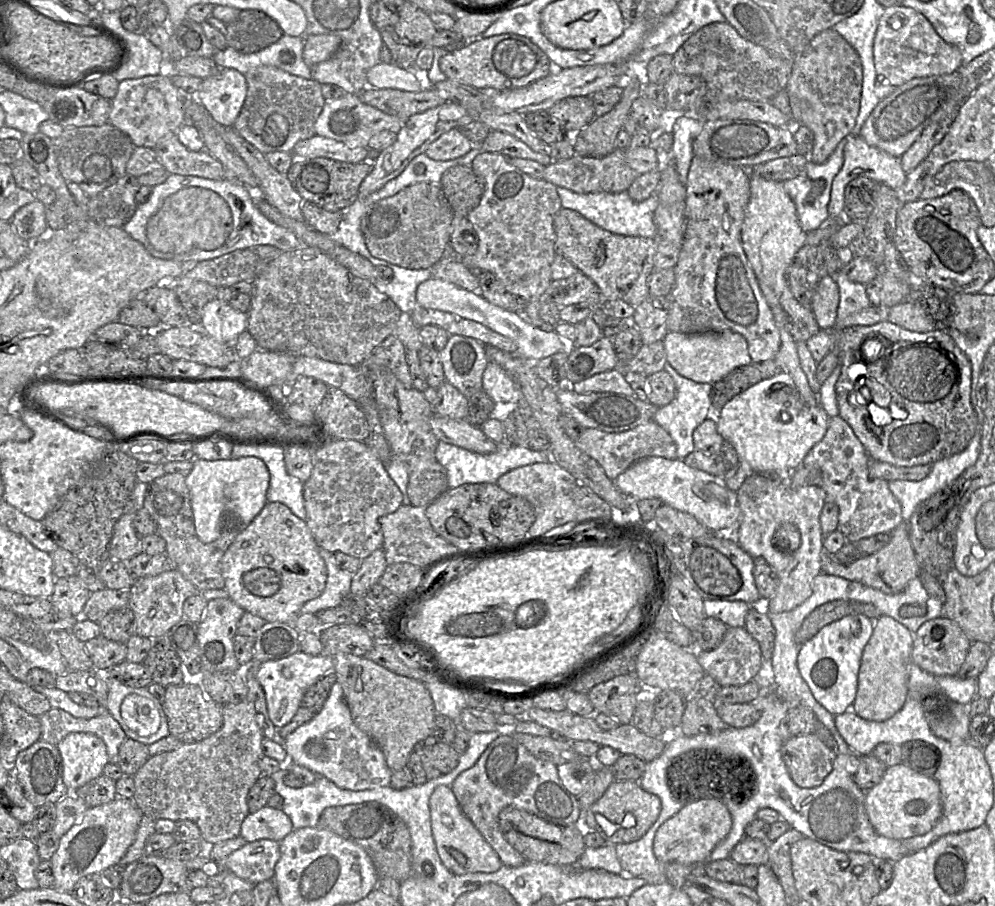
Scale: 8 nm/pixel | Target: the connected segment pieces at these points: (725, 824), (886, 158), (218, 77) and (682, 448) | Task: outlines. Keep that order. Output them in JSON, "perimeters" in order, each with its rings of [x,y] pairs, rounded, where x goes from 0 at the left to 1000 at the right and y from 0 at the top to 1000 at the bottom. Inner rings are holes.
{"perimeters":[[[[710,880],[691,885],[661,914],[656,940],[663,951],[708,955],[717,937],[731,924],[736,911],[735,898],[725,883]]],[[[853,149],[847,166],[847,182],[843,191],[838,195],[835,204],[834,222],[832,224],[832,235],[834,240],[846,240],[848,231],[848,211],[850,204],[857,198],[862,195],[872,195],[880,202],[887,202],[902,209],[906,206],[912,195],[912,191],[908,188],[905,174],[898,173],[891,168],[873,160],[863,149]]],[[[222,75],[204,87],[196,108],[208,120],[217,135],[233,140],[248,103],[246,84],[236,76]]],[[[671,400],[668,402],[666,409],[672,412],[677,418],[679,436],[674,445],[661,450],[656,464],[673,479],[679,489],[680,507],[686,508],[698,497],[697,475],[716,458],[715,433],[717,424],[701,423],[692,419],[684,415]]]]}

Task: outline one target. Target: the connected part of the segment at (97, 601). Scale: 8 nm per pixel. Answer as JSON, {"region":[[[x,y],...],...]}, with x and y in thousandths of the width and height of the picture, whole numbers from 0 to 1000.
{"region":[[[104,649],[90,656],[82,681],[98,687],[109,675],[126,669],[130,669],[130,650]]]}

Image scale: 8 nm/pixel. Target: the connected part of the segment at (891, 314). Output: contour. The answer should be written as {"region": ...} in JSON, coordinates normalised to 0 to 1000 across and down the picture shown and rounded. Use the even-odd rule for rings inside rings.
{"region":[[[911,331],[892,340],[891,354],[920,366],[929,368],[940,364],[937,351],[917,331]]]}

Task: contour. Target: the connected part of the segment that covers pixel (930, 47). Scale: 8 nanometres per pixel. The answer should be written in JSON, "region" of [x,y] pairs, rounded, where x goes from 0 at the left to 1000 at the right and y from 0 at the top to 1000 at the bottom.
{"region":[[[911,7],[889,9],[879,38],[877,62],[882,84],[898,96],[919,86],[955,82],[967,72],[964,53],[950,46],[928,15]]]}

